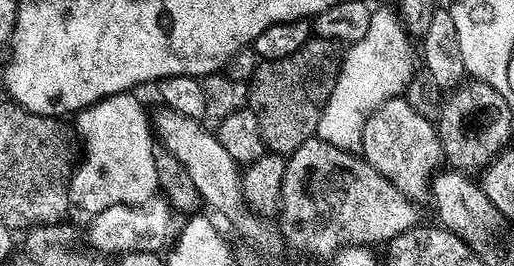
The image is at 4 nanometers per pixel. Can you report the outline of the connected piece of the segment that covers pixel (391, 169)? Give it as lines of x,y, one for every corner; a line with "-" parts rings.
401,96
384,102
364,123
360,153
369,165
376,167
376,171
380,171
380,175
384,175
384,179
391,181
400,192
405,193
411,199
418,199
421,193
423,196
427,192
432,174
444,161
442,144
438,138
435,122
429,117
420,115

